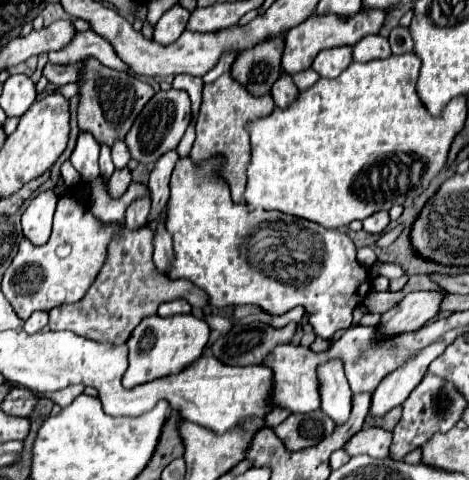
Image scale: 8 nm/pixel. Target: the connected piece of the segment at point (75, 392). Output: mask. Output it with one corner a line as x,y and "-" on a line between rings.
71,386
71,388
65,388
65,390
59,390
59,392
49,392
49,394
39,394
39,392
35,392
37,394
37,398
49,398
49,400
53,400
55,404
59,404
61,408
65,408
67,404
71,404
73,402
73,398
77,398
79,394
83,394
83,386

